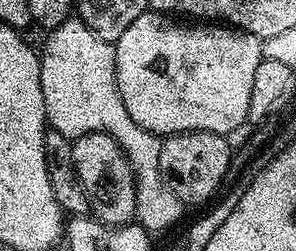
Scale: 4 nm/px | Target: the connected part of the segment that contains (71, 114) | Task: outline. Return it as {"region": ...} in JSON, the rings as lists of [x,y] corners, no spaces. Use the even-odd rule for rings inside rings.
{"region":[[[73,16],[61,26],[47,31],[44,50],[40,56],[40,83],[44,101],[44,117],[51,129],[70,139],[102,132],[116,141],[123,150],[134,175],[135,221],[153,235],[168,230],[180,222],[186,213],[183,202],[166,187],[158,168],[161,135],[151,134],[126,112],[116,79],[116,47],[111,42],[96,38],[90,28]]]}

